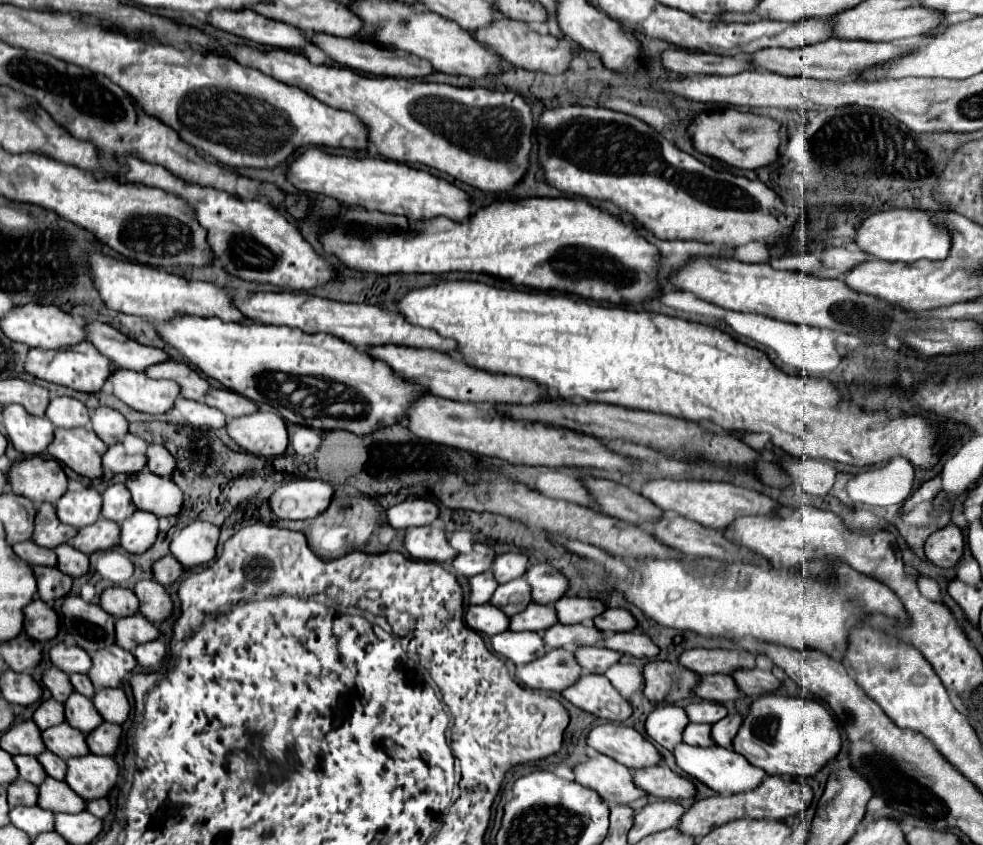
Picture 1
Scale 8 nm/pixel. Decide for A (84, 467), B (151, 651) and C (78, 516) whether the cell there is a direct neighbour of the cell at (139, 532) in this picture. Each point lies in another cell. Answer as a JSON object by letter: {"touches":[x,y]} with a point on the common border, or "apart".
{"A":"apart","B":"apart","C":"apart"}

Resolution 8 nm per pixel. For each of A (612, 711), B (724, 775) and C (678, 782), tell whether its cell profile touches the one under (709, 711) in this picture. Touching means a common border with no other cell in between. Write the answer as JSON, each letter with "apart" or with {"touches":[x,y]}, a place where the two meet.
{"A":"apart","B":"apart","C":"apart"}

